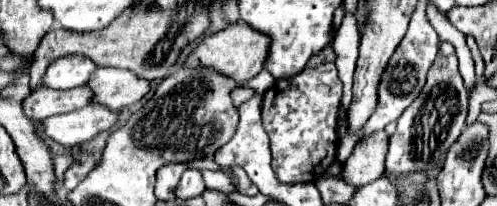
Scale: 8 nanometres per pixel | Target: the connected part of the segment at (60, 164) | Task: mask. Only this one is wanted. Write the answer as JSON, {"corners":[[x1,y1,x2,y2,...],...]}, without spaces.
{"corners":[[57,155,55,157,55,175,59,179,59,183,63,183,63,173,75,163,73,155]]}

